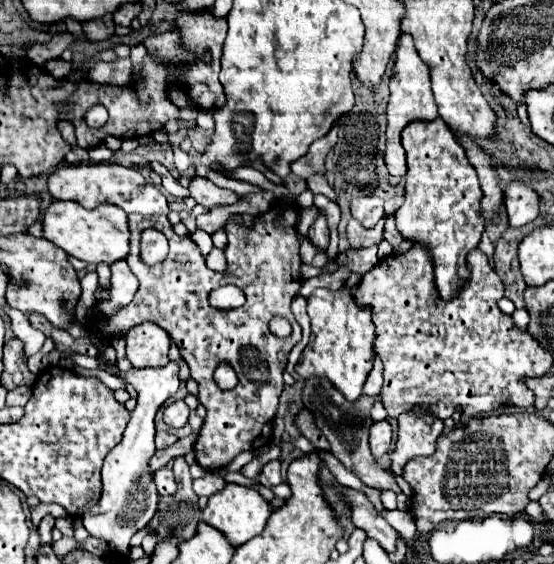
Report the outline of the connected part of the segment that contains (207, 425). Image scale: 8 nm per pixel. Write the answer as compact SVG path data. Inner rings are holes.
M287 200L255 218L251 230L229 224L229 244L225 248L229 268L227 272L213 272L205 266L197 244L189 236L183 238L173 232L167 216L129 214L131 254L127 256L127 264L139 280L137 302L121 308L111 318L95 314L87 320L85 328L107 340L127 334L141 322L153 322L175 338L191 376L199 384L199 402L207 408L203 428L195 442L195 460L209 472L225 468L243 450L263 448L271 442L273 418L283 390L283 370L291 348L301 340L301 326L291 312L291 300L297 296L303 282L299 272L297 218L297 208ZM147 228L169 234L169 254L163 264L147 266L141 260L141 232ZM225 284L235 284L245 292L245 306L235 310L217 310L209 306L209 292ZM277 314L291 322L291 336L277 338L269 332L267 324ZM221 362L231 364L237 372L239 382L233 390L217 388L213 372Z

